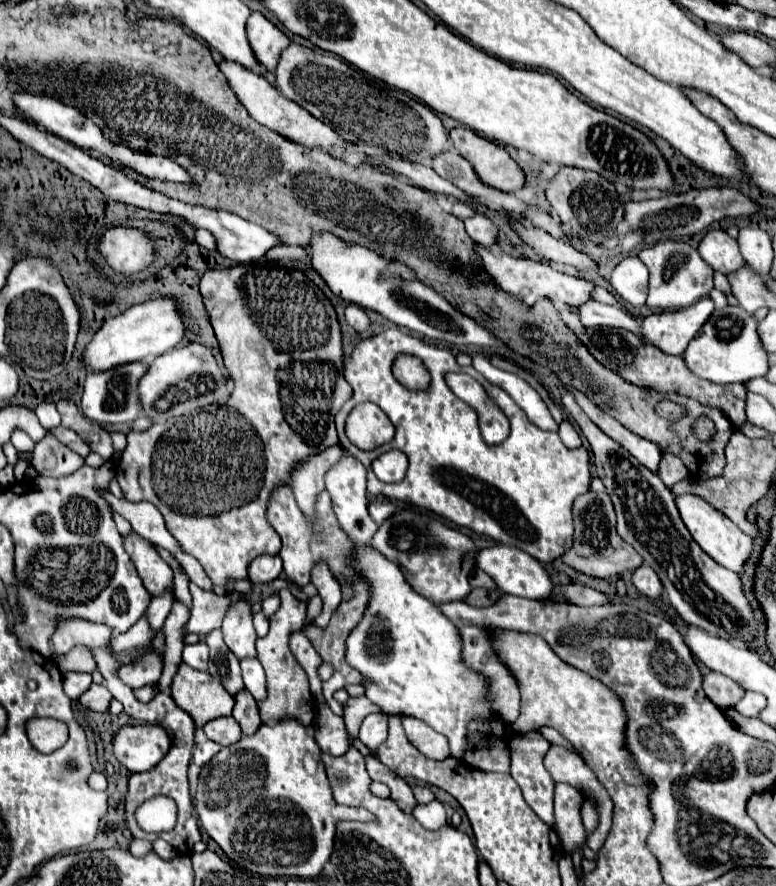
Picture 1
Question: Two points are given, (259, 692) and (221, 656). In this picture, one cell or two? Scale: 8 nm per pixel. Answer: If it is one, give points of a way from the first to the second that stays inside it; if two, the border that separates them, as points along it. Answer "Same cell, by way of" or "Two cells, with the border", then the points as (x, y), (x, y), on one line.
Two cells, with the border (240, 660), (245, 690)

